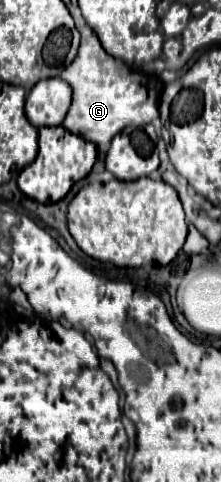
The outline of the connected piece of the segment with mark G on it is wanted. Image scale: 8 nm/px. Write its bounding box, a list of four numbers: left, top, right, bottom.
[60,37,162,153]

